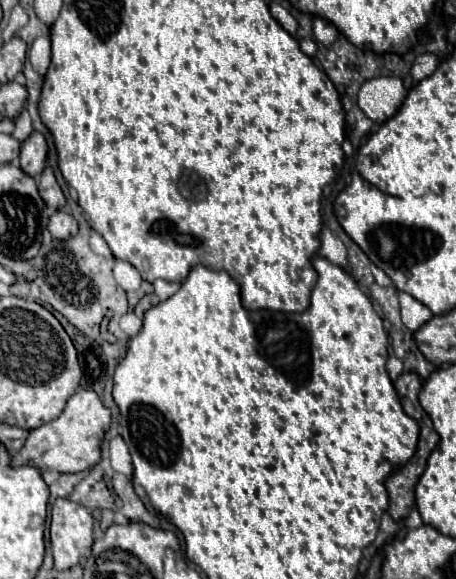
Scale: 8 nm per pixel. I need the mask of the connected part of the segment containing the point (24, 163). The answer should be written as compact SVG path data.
M33 131L21 147L21 169L35 177L45 167L47 157L47 141L39 131Z

